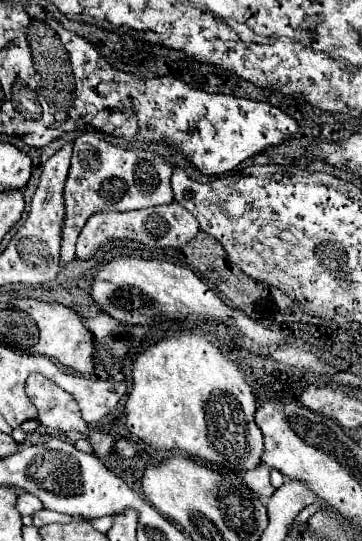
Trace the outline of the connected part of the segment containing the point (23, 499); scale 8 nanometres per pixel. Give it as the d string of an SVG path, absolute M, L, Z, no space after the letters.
M20 491L18 493L18 499L16 499L16 509L22 513L22 515L34 515L36 511L42 509L42 501L26 491Z

